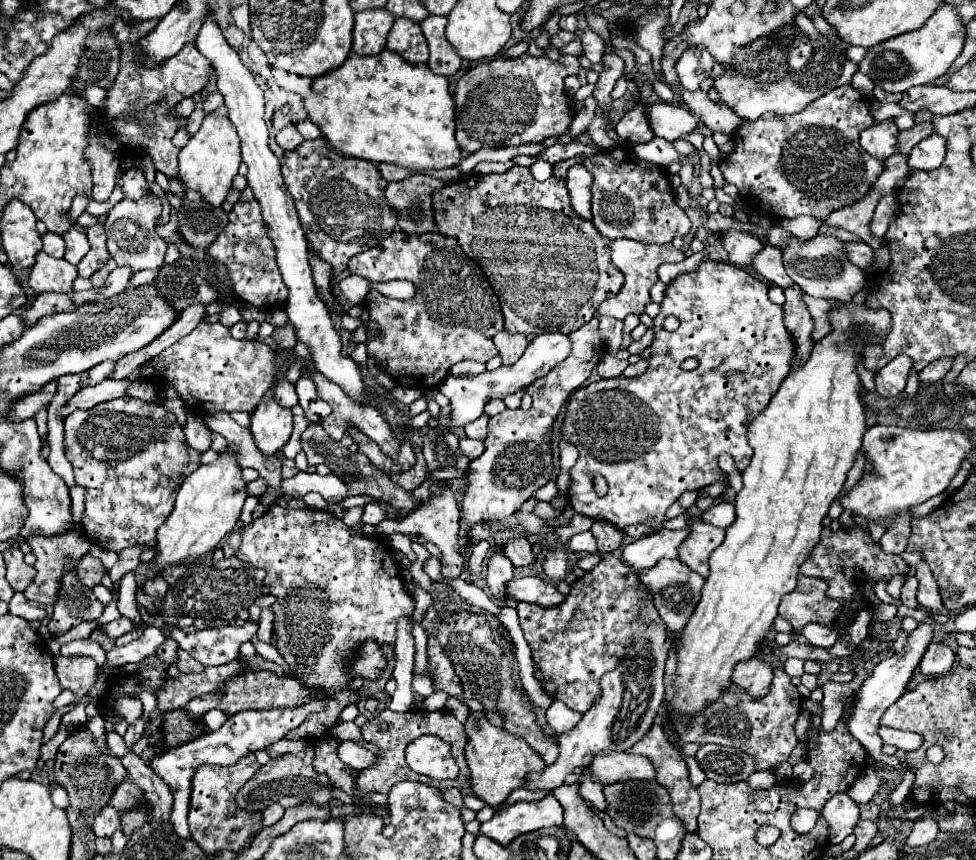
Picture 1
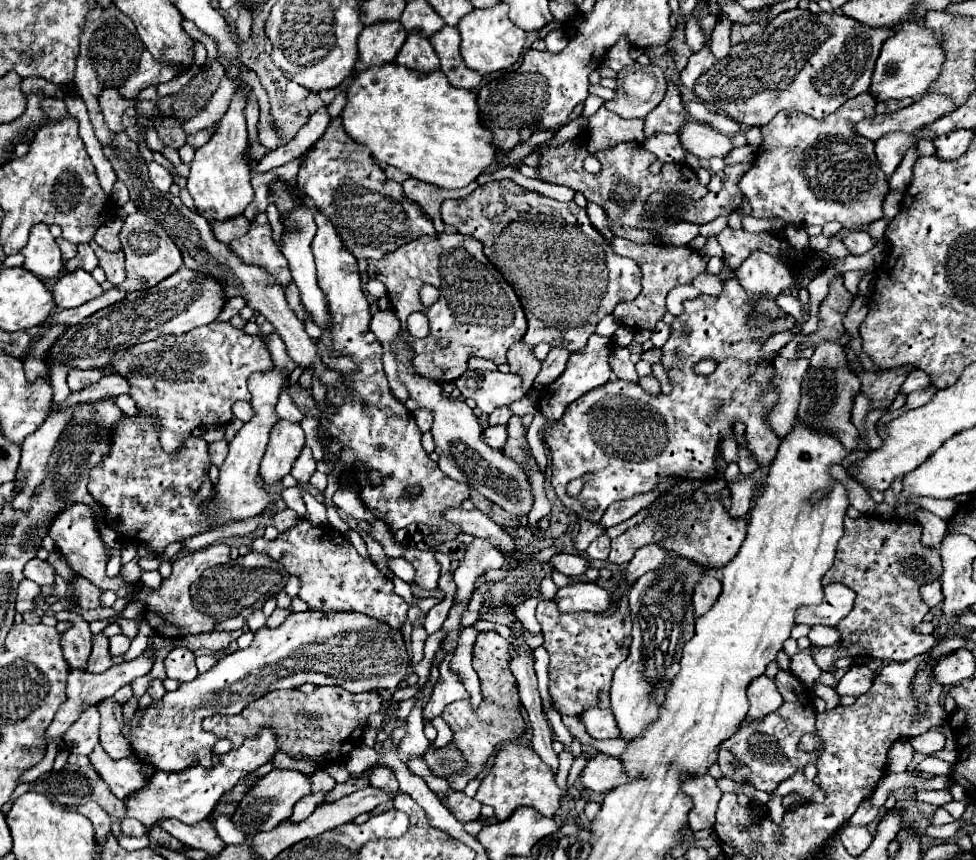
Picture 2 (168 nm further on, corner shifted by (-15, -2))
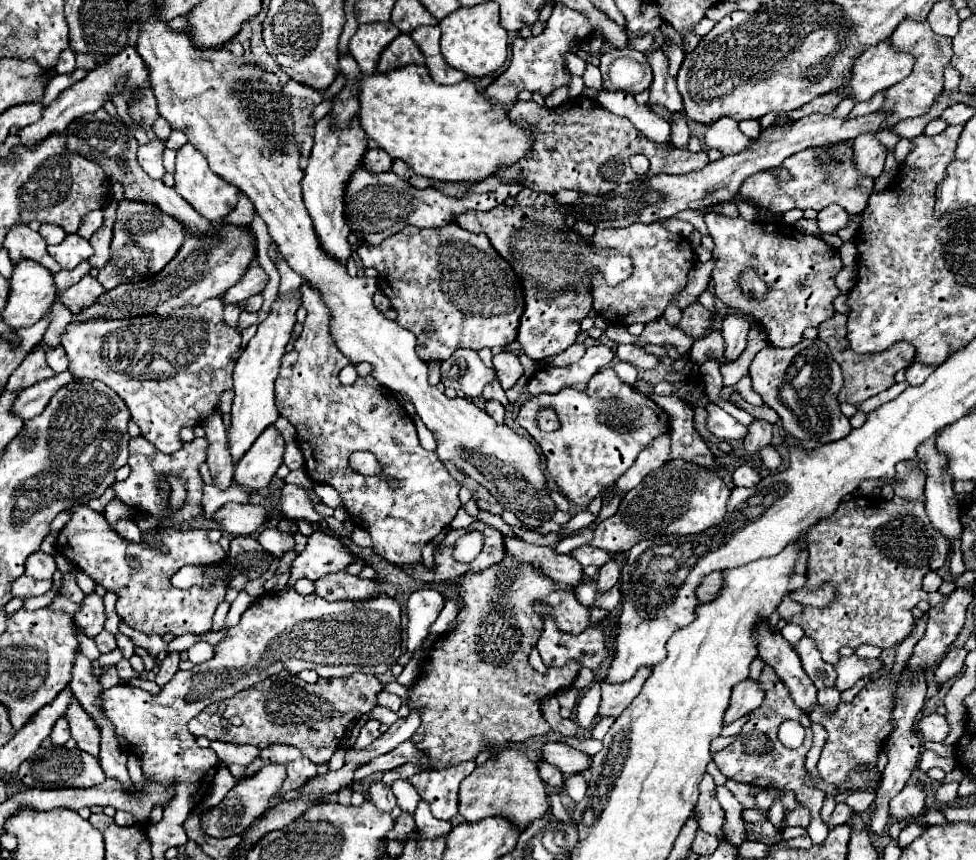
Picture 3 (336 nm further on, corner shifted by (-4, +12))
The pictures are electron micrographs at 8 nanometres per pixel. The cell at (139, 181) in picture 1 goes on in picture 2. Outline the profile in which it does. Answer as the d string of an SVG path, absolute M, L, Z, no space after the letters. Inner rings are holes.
M150 163L148 165L148 175L150 175L150 181L152 181L152 185L158 189L158 191L168 191L170 189L170 185L172 185L172 175L170 175L170 171L166 169L166 167L162 167L162 165L158 165L158 163Z

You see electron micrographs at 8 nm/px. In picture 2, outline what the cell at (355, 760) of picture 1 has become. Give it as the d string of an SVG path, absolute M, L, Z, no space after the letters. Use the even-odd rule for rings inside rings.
M382 765L372 767L368 773L368 781L372 787L380 787L384 791L398 791L398 781L390 767L382 767Z

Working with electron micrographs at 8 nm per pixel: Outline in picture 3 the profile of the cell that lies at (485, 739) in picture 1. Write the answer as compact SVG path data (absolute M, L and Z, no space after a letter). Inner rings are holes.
M503 749L465 777L459 789L459 813L467 823L485 817L505 817L515 829L525 831L535 819L541 819L549 809L545 783L539 777L537 765L519 749Z

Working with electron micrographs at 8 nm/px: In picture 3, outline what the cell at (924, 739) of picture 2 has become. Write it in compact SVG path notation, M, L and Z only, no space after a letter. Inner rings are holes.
M925 715L921 721L919 721L919 733L927 739L927 741L937 741L937 743L943 743L943 739L949 735L951 727L947 723L947 717L943 715Z

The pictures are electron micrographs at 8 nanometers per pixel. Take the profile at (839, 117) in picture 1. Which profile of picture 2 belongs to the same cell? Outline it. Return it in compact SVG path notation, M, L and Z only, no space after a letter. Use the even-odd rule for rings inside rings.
M864 93L858 97L848 99L838 111L824 119L812 119L798 111L780 111L772 123L764 125L762 131L762 143L758 147L758 155L750 167L748 173L740 179L742 193L750 199L752 215L754 217L772 217L778 215L788 223L796 225L826 225L830 221L838 221L844 227L864 225L872 223L876 219L882 219L882 201L888 193L888 177L880 169L878 159L874 155L874 141L860 137L854 131L854 125L872 119L876 115L874 111L876 99L872 93Z

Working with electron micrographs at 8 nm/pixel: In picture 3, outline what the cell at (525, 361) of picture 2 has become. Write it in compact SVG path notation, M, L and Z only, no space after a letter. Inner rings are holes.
M499 353L499 355L495 355L493 365L495 365L497 379L499 379L503 391L511 389L519 381L519 377L523 375L523 367L521 367L515 353Z

